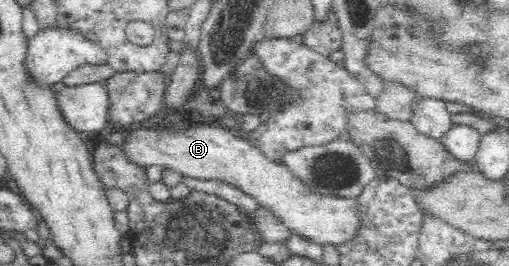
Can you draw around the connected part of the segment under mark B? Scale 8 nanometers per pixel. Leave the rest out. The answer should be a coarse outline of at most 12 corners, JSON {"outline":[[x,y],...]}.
{"outline":[[234,130],[133,131],[141,166],[242,191],[322,249],[355,199],[313,195]]}

